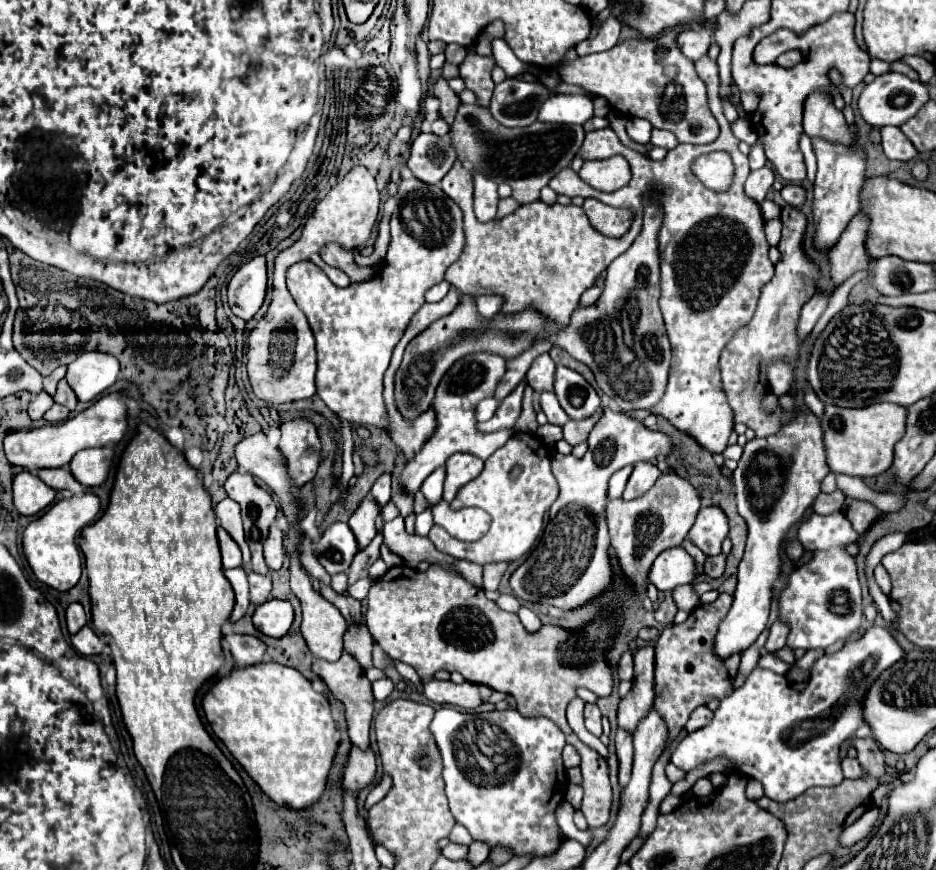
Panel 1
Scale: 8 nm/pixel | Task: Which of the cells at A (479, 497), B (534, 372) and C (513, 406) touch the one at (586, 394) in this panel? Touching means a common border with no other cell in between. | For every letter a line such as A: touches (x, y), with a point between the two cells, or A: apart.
A: apart
B: touches (553, 377)
C: apart

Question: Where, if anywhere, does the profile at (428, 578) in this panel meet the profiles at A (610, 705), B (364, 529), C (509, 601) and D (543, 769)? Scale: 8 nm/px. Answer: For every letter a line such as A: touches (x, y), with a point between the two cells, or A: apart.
A: touches (612, 689)
B: apart
C: touches (504, 609)
D: touches (545, 717)

